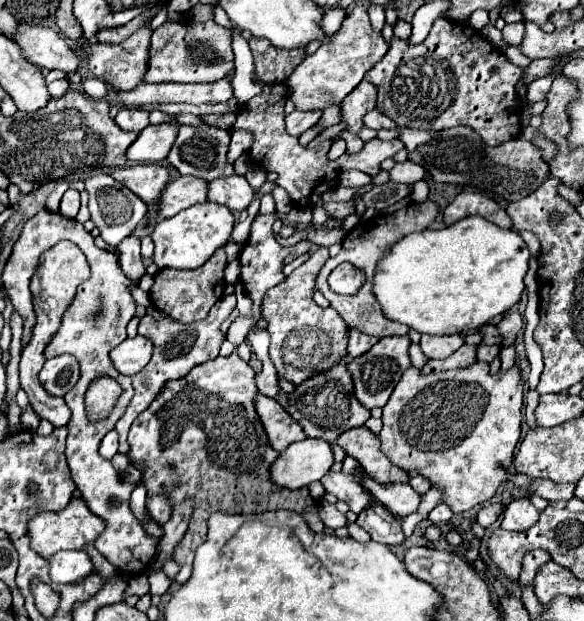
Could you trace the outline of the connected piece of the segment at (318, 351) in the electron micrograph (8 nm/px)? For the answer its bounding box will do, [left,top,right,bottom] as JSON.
[262,249,348,385]

